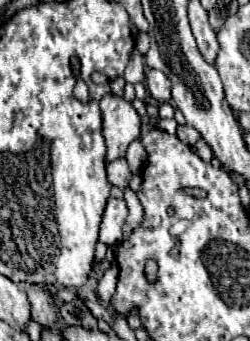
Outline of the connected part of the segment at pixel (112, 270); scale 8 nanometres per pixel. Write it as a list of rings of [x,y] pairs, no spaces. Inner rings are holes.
[[[113,262],[107,270],[105,270],[105,274],[103,274],[103,278],[99,280],[99,286],[97,286],[97,294],[99,294],[99,300],[107,306],[107,302],[109,302],[109,298],[113,296],[113,292],[115,292],[115,284],[117,284],[117,276],[119,276],[119,268],[117,268],[117,264]]]

